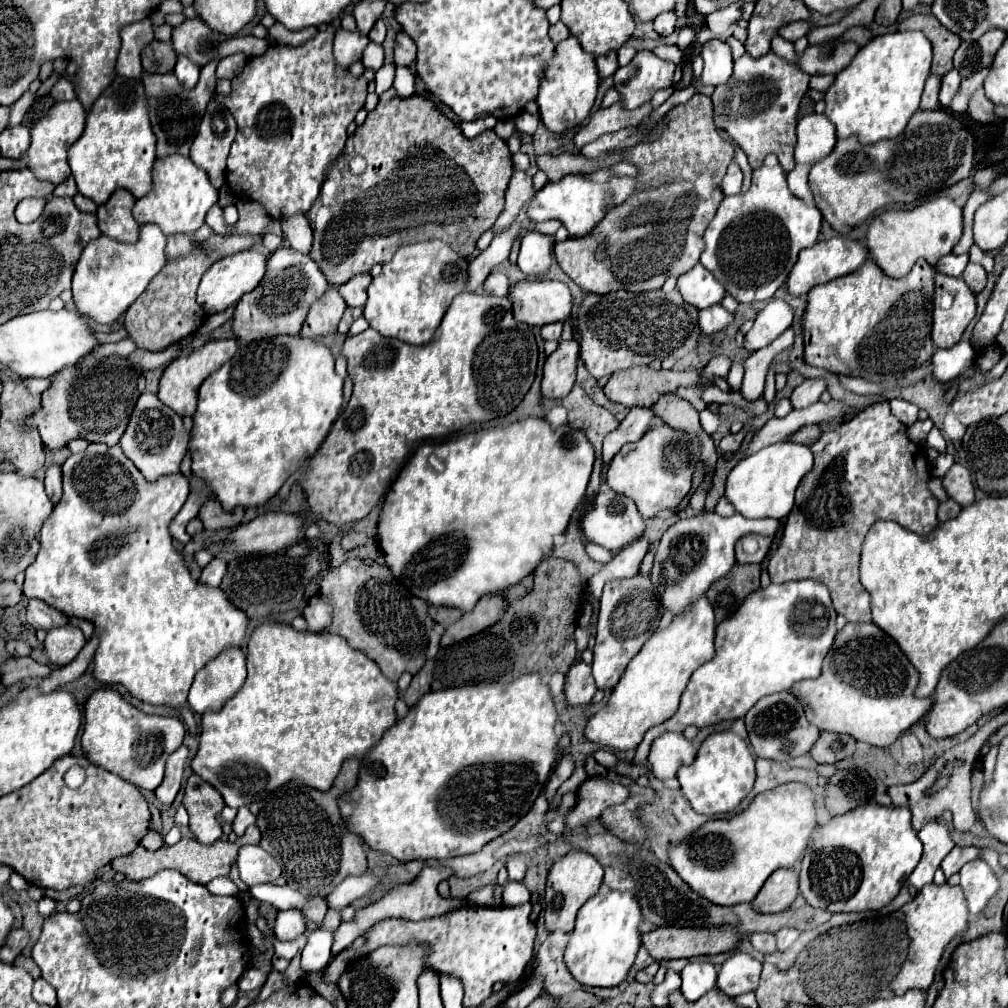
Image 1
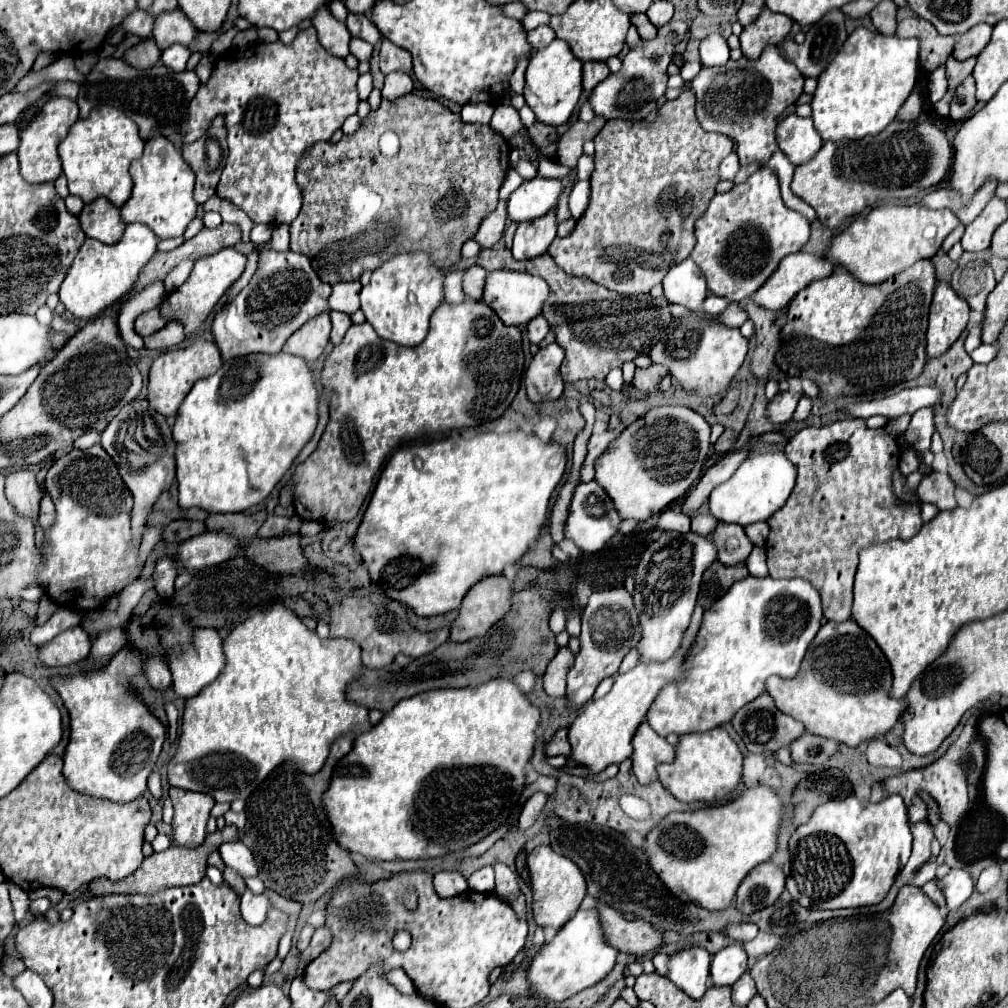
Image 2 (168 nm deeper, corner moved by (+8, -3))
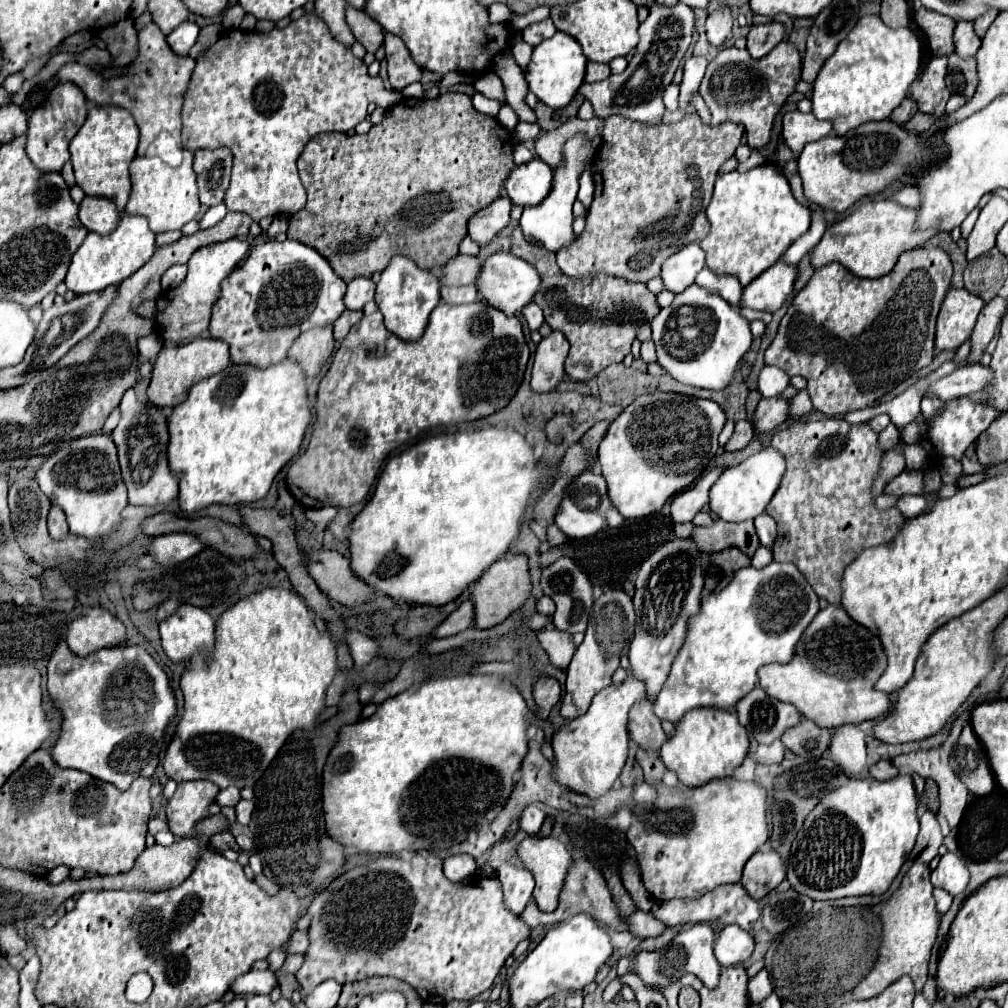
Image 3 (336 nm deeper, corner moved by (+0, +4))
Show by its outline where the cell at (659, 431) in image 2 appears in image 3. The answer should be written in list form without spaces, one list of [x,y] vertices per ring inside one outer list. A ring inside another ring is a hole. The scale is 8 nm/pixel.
[[[660,392],[638,396],[624,412],[610,424],[608,434],[598,448],[598,464],[602,476],[608,484],[608,496],[612,498],[614,508],[624,518],[640,518],[658,512],[668,498],[692,486],[704,470],[710,466],[710,460],[718,450],[718,434],[724,428],[726,416],[722,408],[712,400],[690,398],[674,392]]]

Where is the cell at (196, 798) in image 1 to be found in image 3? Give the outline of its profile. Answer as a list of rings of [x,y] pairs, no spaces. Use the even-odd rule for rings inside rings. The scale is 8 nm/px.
[[[208,780],[180,782],[166,806],[170,832],[178,838],[196,836],[196,822],[208,816],[208,806],[216,800],[218,792],[220,788]]]

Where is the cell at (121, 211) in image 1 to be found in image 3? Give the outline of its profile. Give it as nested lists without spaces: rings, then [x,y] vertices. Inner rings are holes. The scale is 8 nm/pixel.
[[[86,196],[80,204],[80,222],[90,230],[98,234],[112,234],[112,230],[118,226],[120,212],[116,212],[116,204],[102,196]]]

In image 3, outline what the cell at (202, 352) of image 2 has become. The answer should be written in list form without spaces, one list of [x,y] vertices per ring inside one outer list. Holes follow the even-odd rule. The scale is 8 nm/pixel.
[[[198,338],[198,340],[192,340],[182,346],[162,348],[158,354],[158,360],[154,364],[154,370],[152,370],[148,398],[150,398],[150,402],[154,402],[160,408],[164,408],[164,406],[174,408],[180,402],[184,402],[184,398],[188,396],[188,390],[192,388],[194,382],[224,370],[228,364],[230,364],[230,352],[228,352],[226,342],[214,340],[214,338]]]

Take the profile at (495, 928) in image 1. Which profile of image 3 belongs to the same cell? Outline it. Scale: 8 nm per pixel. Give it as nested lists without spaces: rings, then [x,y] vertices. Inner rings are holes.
[[[414,854],[410,860],[388,856],[356,866],[322,890],[308,906],[308,914],[312,916],[310,948],[306,962],[296,972],[304,992],[310,992],[328,978],[346,984],[378,974],[408,982],[424,1002],[448,1004],[452,1000],[474,1000],[494,984],[494,978],[518,942],[530,936],[526,922],[504,906],[502,886],[496,878],[472,874],[464,882],[448,882],[442,874],[442,860],[432,854]]]

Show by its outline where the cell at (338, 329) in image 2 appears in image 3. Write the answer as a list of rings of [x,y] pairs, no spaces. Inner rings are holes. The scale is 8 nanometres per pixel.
[[[344,310],[344,312],[340,314],[340,318],[334,322],[334,338],[340,342],[360,318],[362,318],[362,312],[350,312],[350,310]]]

